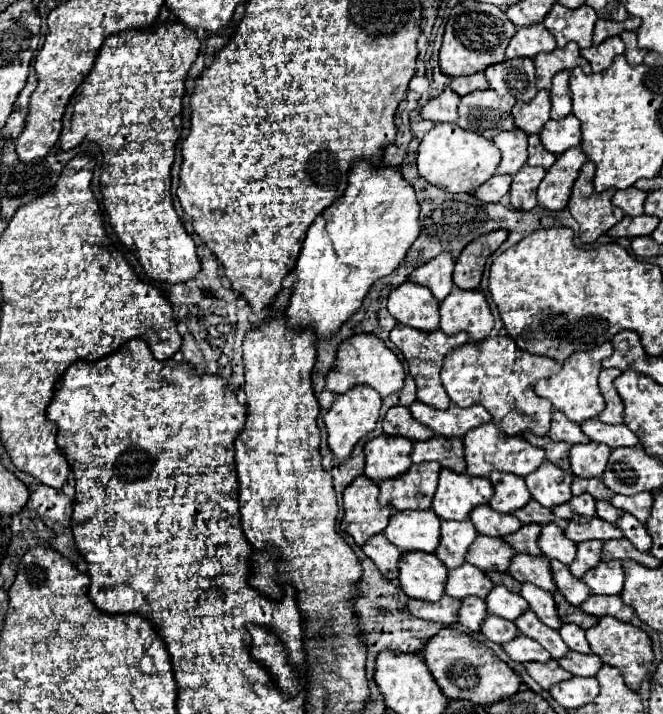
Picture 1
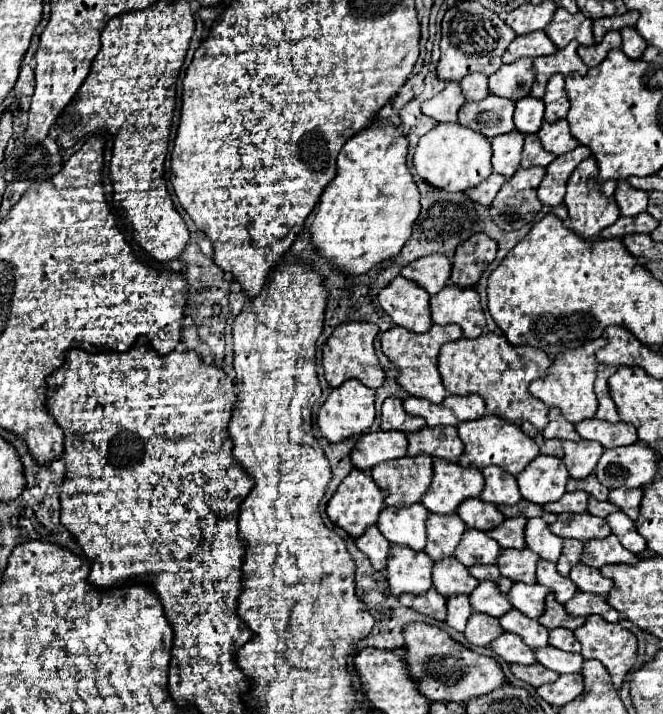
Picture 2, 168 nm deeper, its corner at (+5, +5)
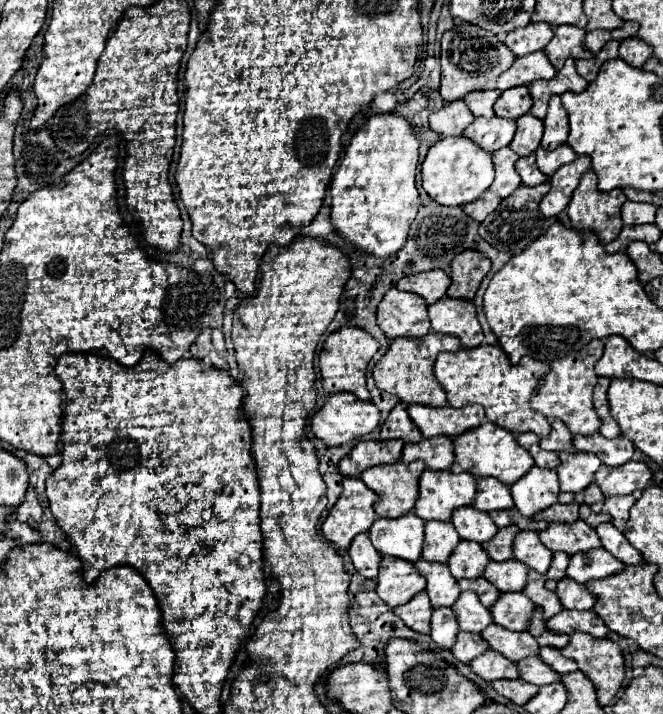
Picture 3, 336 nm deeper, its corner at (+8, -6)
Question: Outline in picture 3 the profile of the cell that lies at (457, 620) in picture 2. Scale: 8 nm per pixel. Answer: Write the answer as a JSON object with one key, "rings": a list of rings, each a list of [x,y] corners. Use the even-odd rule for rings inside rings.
{"rings":[[[436,608],[434,614],[432,614],[432,640],[440,646],[440,648],[452,648],[454,646],[454,640],[460,632],[460,624],[456,620],[456,614],[452,608]]]}

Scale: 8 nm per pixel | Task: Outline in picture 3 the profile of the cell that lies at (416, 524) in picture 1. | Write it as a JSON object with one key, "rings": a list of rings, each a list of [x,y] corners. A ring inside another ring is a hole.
{"rings":[[[414,512],[400,518],[378,518],[368,530],[368,536],[380,554],[418,562],[422,556],[424,520]]]}

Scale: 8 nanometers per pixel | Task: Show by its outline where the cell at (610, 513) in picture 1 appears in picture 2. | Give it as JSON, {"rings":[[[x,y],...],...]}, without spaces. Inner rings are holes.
{"rings":[[[589,497],[589,509],[587,509],[589,513],[593,513],[593,515],[597,515],[597,517],[607,517],[607,515],[611,515],[611,513],[615,513],[615,511],[619,511],[619,507],[617,505],[613,505],[613,503],[609,503],[609,501],[605,501],[605,503],[599,503],[595,497]]]}

